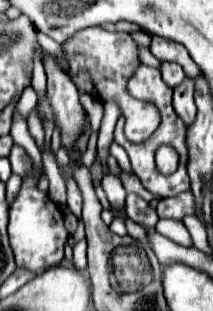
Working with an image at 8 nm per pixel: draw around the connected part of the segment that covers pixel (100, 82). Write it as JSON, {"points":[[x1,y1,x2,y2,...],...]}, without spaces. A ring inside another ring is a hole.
{"points":[[93,26,77,32,67,42,63,42,63,60,67,68,61,68,77,86,81,94,91,94,103,104,113,100,119,106,131,104,131,94,127,92,127,82,141,66,137,56,137,44,127,32,109,32,105,28]]}

